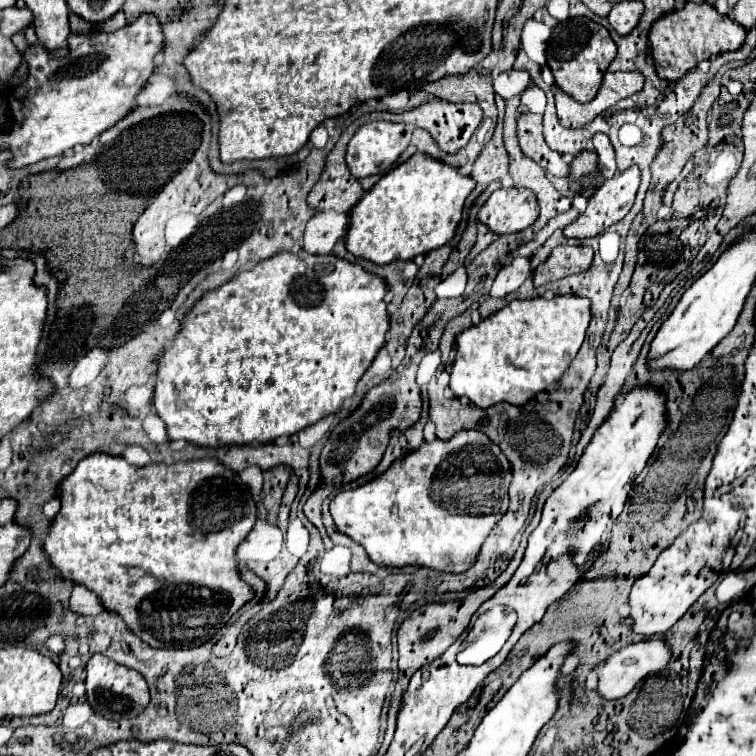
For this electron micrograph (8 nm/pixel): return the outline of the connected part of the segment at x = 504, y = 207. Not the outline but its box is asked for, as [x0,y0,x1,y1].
[478,188,538,234]

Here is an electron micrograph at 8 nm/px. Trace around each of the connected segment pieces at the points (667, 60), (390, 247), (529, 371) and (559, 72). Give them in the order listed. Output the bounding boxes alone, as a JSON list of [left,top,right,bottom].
[[648,2,746,80],[346,152,472,264],[450,296,590,408],[546,16,616,102]]

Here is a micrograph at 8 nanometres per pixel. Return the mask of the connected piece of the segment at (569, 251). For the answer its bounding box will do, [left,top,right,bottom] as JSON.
[534,246,592,286]

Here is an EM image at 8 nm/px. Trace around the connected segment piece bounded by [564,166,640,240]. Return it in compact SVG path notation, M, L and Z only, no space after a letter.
M630 166L628 170L624 172L616 172L610 180L606 180L596 192L594 196L588 200L588 206L586 210L574 220L570 222L566 228L564 228L564 236L566 238L590 238L590 236L598 236L600 232L604 232L608 226L616 224L618 220L622 220L628 210L632 208L634 204L634 196L636 196L636 190L638 190L638 184L640 184L640 170L638 166Z

